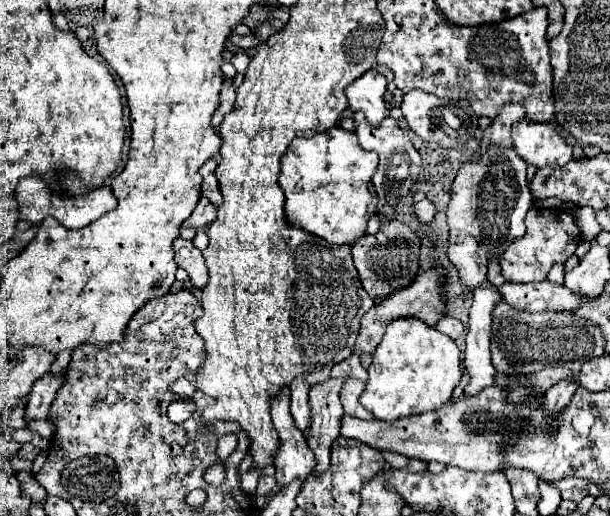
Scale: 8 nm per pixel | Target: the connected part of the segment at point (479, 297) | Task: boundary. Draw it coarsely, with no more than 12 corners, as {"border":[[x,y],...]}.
{"border":[[494,286],[474,290],[464,368],[464,396],[494,386],[490,358]]}

